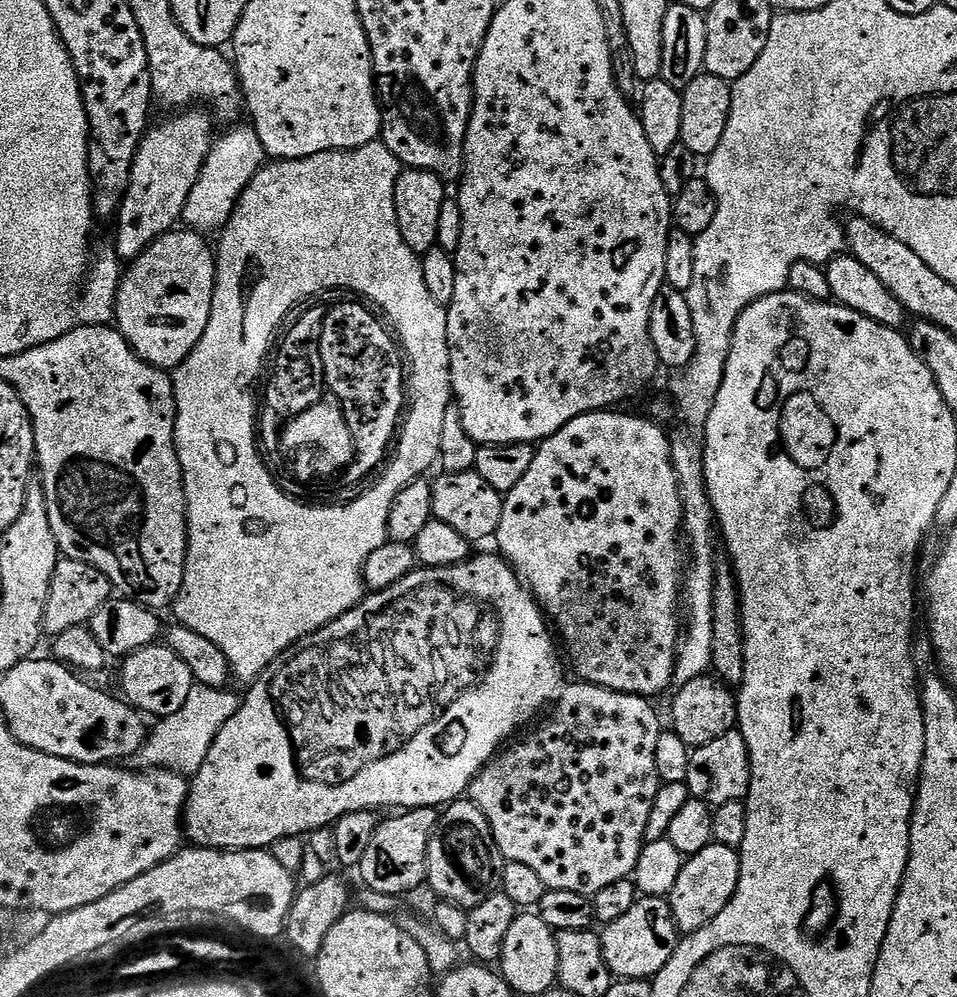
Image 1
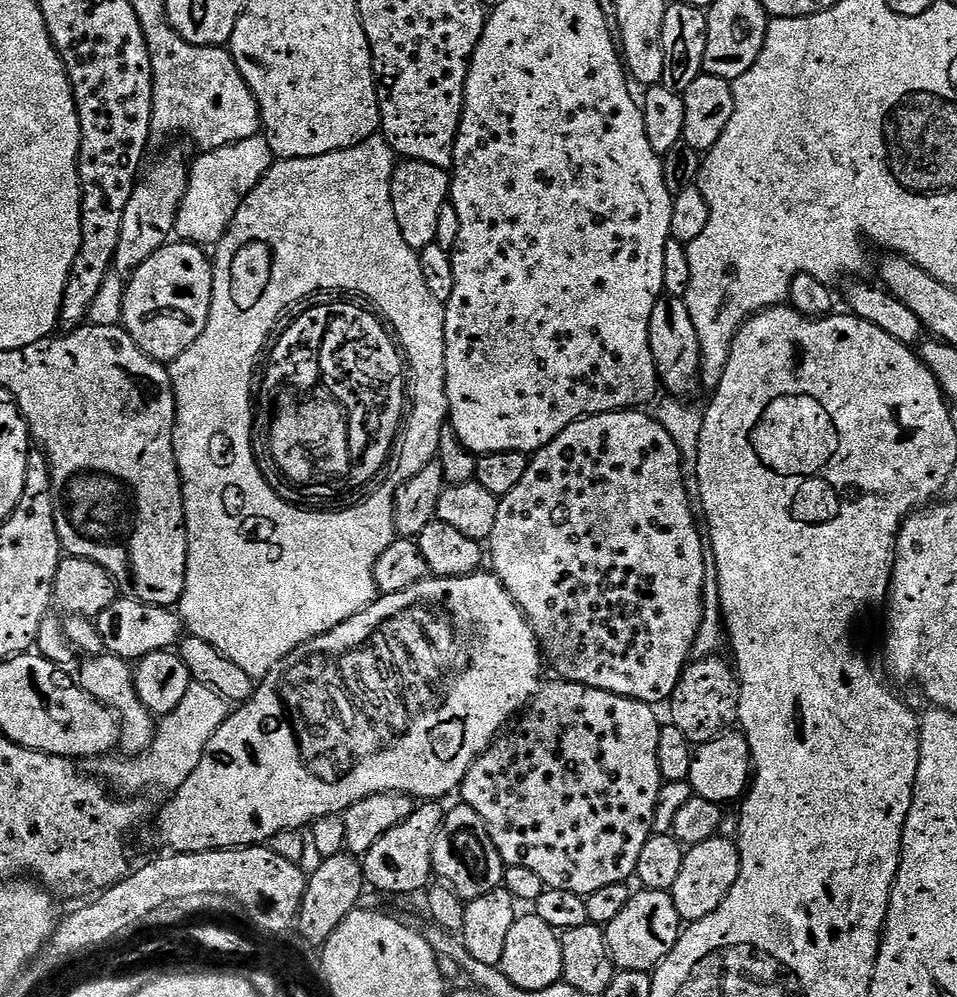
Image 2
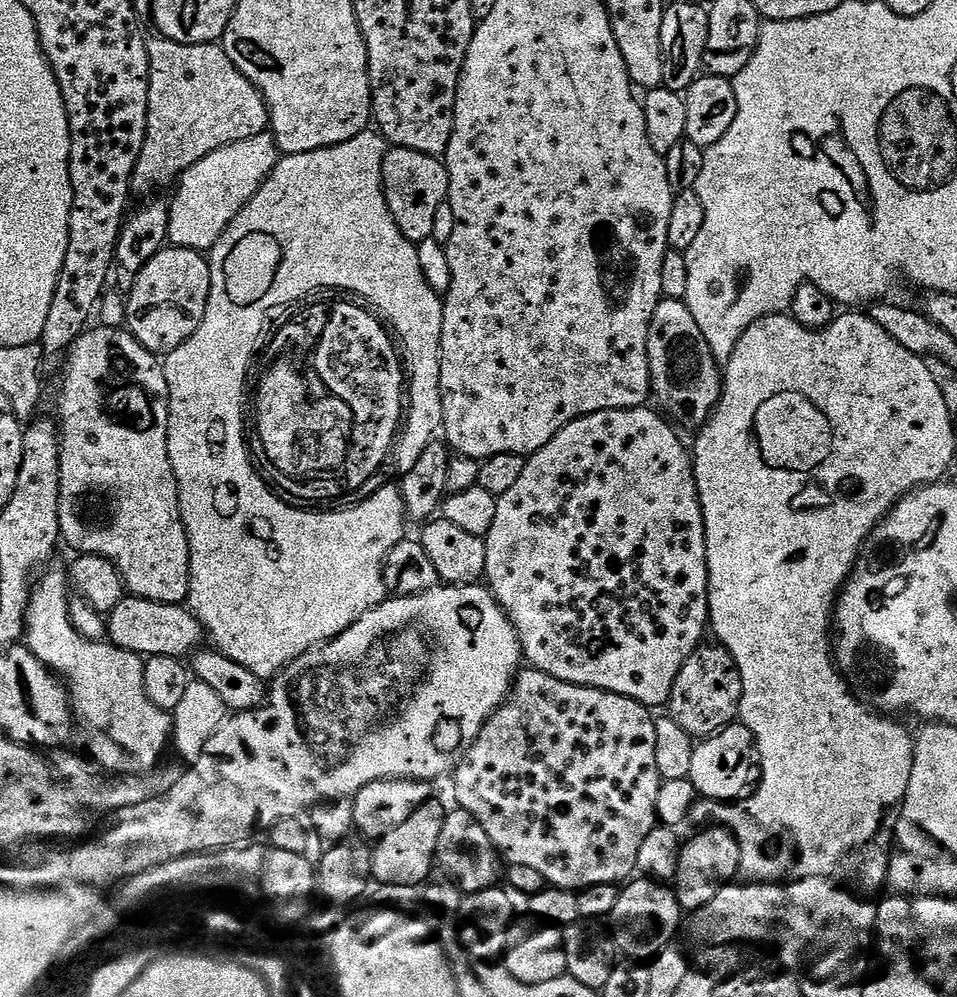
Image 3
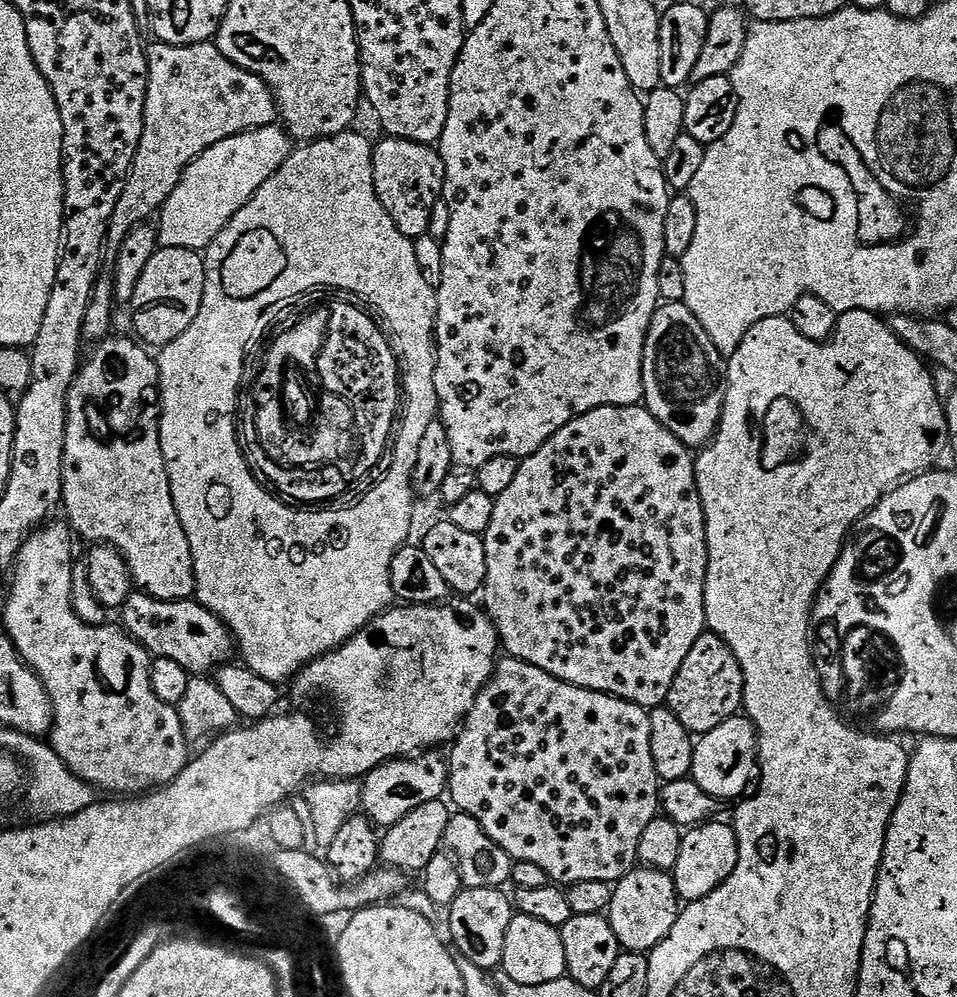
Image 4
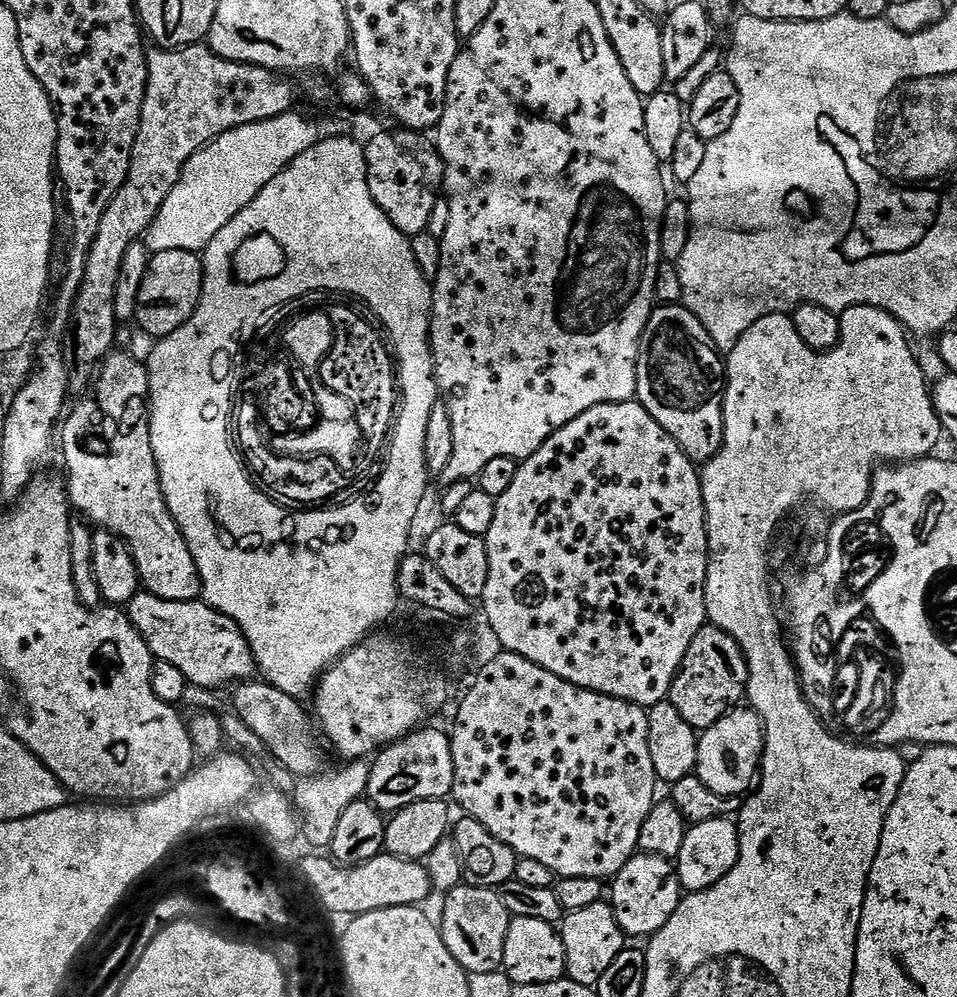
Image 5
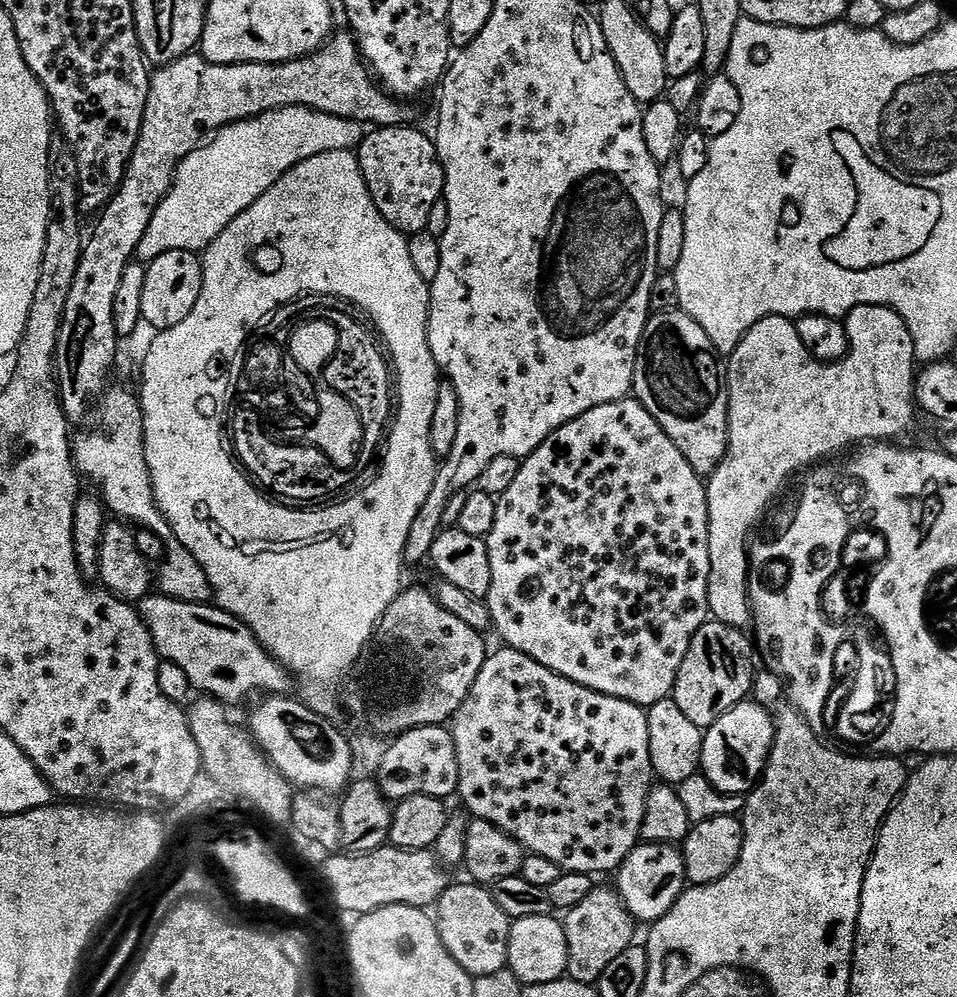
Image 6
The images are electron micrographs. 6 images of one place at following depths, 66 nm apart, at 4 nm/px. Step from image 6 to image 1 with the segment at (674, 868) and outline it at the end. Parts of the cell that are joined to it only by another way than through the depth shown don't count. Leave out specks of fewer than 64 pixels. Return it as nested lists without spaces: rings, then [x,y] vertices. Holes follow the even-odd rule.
[[[643,896],[637,899],[634,906],[630,906],[627,914],[622,914],[622,918],[618,918],[618,922],[607,925],[603,929],[602,939],[604,941],[604,957],[610,966],[613,977],[621,980],[647,980],[651,981],[666,966],[666,962],[670,962],[670,958],[674,954],[676,945],[682,939],[682,933],[676,927],[676,919],[672,913],[671,903],[665,897]]]

